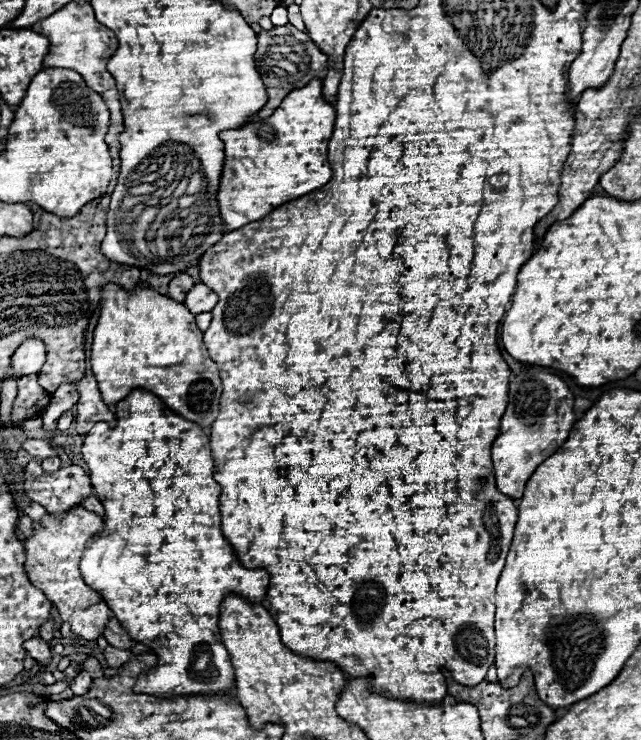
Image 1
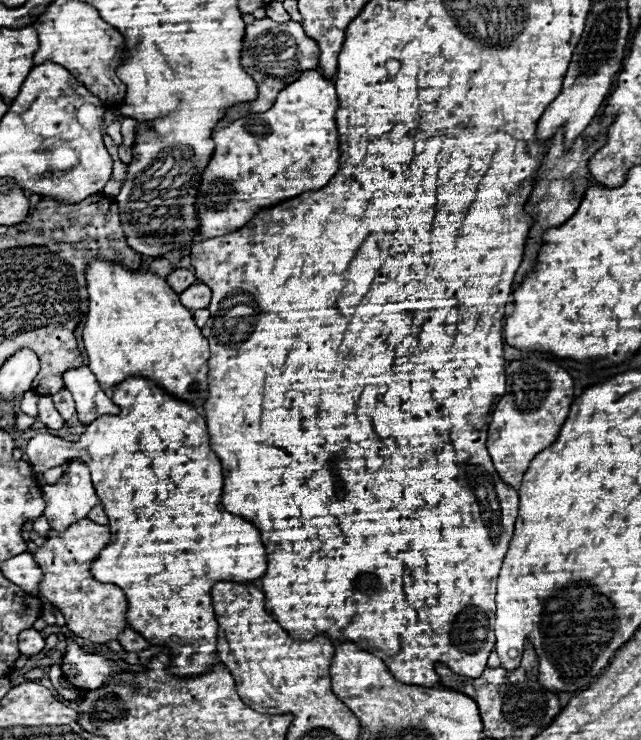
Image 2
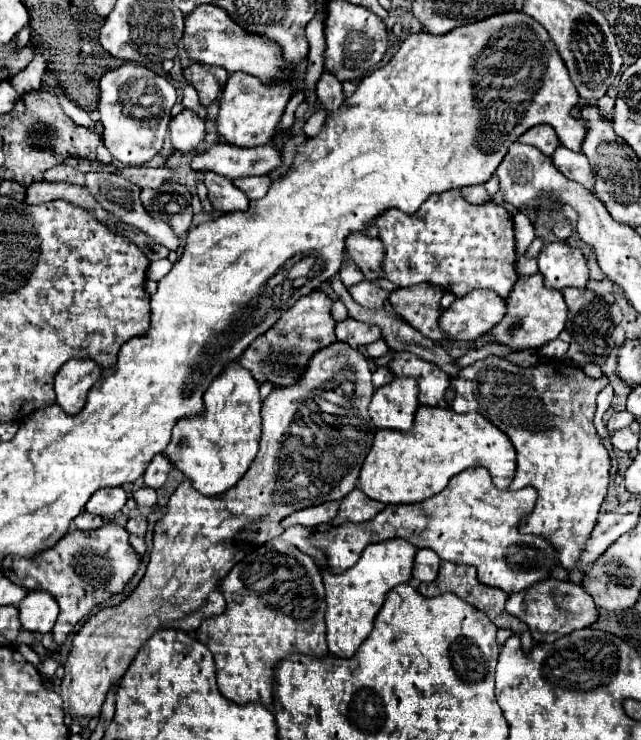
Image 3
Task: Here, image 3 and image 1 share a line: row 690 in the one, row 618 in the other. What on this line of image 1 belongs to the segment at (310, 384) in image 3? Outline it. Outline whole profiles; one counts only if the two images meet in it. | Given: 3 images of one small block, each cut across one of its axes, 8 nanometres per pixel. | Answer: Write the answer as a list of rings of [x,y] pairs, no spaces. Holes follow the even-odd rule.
[[[72,508],[72,512],[64,512],[64,516],[44,516],[40,522],[32,522],[34,534],[24,540],[26,550],[26,574],[30,582],[40,588],[46,598],[58,608],[60,618],[70,624],[74,636],[84,640],[96,640],[102,636],[104,626],[112,614],[102,596],[84,584],[82,574],[78,570],[80,556],[86,548],[88,538],[102,532],[104,522],[98,514],[88,512],[86,508]]]

